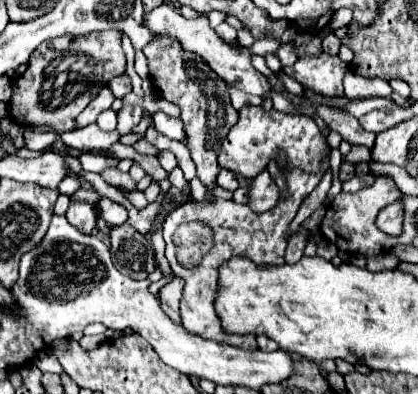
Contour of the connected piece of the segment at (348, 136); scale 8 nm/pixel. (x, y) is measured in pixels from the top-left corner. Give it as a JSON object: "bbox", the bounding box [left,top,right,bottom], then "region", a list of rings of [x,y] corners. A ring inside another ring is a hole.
{"bbox":[315,105,375,149],"region":[[[317,105],[315,107],[317,113],[321,115],[321,119],[333,129],[337,131],[343,141],[351,143],[351,145],[365,145],[367,149],[373,149],[373,141],[375,141],[375,135],[373,133],[367,133],[361,129],[359,121],[339,109],[331,109],[331,107],[325,107],[325,105]]]}

